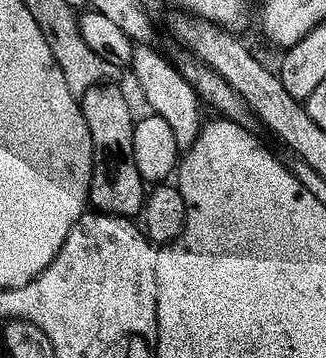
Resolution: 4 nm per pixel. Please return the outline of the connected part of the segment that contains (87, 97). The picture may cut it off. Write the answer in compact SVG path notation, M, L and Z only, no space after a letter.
M115 84L90 86L81 95L81 105L85 124L89 124L95 153L95 167L91 173L90 205L104 214L120 214L122 218L134 219L144 208L145 180L137 172L137 164L133 160L135 122L133 117L131 118L131 106Z

